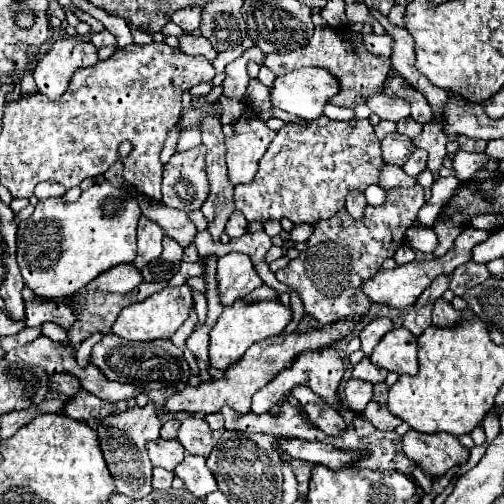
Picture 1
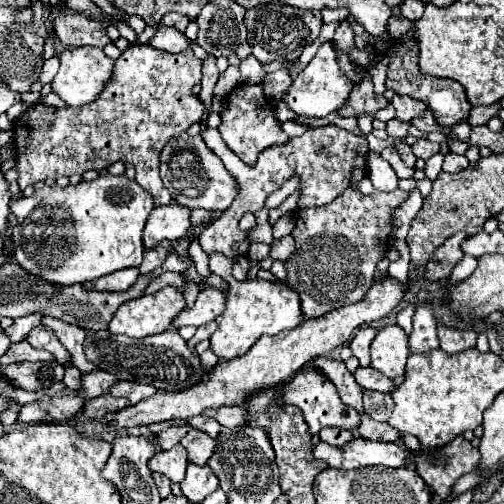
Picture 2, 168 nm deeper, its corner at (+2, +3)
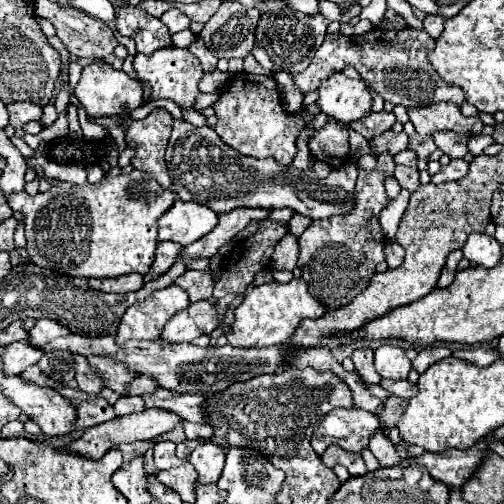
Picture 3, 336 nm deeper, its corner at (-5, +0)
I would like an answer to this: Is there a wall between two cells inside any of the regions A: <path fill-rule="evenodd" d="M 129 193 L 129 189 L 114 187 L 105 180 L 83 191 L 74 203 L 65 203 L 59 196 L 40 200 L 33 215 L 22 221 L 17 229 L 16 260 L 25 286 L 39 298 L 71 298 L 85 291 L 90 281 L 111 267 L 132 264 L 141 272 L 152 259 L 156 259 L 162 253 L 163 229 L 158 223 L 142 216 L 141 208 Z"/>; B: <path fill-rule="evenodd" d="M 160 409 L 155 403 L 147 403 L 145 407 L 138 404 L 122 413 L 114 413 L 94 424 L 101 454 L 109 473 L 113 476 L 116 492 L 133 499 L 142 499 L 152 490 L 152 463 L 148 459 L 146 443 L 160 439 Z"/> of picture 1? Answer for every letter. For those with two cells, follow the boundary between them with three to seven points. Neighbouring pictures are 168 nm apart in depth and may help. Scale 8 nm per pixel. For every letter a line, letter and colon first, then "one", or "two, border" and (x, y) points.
A: two, border (142, 216), (138, 220), (135, 230), (136, 252), (132, 263)
B: one

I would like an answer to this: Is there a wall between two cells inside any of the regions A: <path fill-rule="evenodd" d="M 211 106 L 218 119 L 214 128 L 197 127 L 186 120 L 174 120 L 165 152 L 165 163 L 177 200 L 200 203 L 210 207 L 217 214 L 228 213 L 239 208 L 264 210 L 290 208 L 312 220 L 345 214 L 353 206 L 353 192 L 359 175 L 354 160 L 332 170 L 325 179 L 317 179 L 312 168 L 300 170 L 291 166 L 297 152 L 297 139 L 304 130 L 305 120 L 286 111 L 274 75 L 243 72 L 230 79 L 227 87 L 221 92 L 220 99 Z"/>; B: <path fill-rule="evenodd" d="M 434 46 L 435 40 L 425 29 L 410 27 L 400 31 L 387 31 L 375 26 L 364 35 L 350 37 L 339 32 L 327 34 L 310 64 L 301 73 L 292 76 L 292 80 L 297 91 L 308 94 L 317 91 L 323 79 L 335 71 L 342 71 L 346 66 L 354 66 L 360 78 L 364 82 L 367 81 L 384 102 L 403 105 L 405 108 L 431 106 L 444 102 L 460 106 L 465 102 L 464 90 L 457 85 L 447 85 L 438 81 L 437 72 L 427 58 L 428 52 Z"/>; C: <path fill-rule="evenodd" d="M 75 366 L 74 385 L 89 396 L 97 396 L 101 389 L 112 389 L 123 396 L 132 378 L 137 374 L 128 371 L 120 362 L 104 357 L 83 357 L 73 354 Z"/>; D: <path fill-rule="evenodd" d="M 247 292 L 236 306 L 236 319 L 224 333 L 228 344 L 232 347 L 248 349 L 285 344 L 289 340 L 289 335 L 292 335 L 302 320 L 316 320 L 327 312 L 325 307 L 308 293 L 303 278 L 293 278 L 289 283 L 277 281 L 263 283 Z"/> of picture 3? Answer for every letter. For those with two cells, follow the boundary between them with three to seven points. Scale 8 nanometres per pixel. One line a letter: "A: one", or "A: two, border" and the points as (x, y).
A: two, border (214, 128), (213, 130), (238, 153), (256, 158), (272, 157), (281, 165), (290, 166)
B: one
C: two, border (87, 359), (88, 366), (99, 377), (105, 387)
D: one

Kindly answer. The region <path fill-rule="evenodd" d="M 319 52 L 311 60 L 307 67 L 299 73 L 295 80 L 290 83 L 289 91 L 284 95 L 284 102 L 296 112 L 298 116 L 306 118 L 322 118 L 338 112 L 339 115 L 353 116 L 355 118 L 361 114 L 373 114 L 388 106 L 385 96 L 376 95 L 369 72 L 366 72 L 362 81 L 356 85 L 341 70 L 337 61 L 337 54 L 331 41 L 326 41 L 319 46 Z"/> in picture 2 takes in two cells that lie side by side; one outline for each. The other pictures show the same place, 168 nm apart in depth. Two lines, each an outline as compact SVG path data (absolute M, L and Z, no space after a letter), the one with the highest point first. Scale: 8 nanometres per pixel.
M331 41L323 42L318 51L308 66L292 80L289 91L284 95L284 102L289 108L298 116L306 118L322 118L331 112L338 112L349 101L349 95L355 85L339 70L337 54Z
M369 72L358 85L354 85L349 95L349 101L338 110L338 114L343 116L353 116L355 118L361 114L373 114L388 106L385 96L376 95Z

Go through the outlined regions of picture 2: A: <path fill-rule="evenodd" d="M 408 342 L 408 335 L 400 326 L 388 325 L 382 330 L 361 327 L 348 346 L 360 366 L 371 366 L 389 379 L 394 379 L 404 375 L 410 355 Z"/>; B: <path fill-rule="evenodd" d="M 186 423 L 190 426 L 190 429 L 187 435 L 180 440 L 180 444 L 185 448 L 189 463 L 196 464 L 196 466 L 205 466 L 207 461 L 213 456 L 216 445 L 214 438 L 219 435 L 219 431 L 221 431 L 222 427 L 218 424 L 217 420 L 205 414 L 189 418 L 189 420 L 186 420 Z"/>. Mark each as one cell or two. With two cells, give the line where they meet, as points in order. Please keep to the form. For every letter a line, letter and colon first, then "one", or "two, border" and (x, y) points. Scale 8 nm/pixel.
A: two, border (378, 330), (369, 346), (370, 365)
B: two, border (190, 427), (199, 429), (213, 438)

